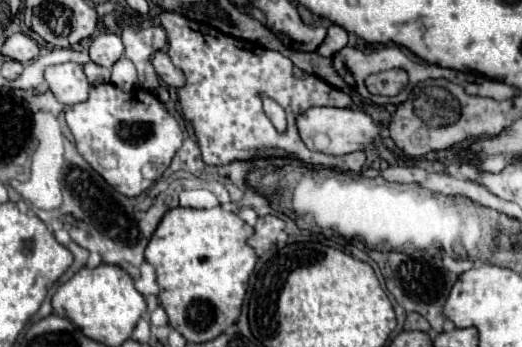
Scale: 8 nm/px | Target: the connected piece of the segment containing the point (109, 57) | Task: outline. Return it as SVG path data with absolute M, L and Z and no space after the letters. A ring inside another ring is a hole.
M105 31L93 39L93 43L89 47L89 57L91 57L91 61L95 61L103 67L113 67L123 57L123 51L125 51L125 45L123 45L121 37Z

